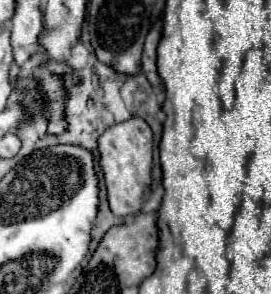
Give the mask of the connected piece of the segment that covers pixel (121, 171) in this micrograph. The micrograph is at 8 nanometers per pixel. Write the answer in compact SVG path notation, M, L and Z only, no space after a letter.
M130 116L124 122L110 126L98 138L100 152L100 168L104 172L106 196L114 216L130 216L138 214L144 196L150 186L150 170L152 170L152 130L140 116Z

